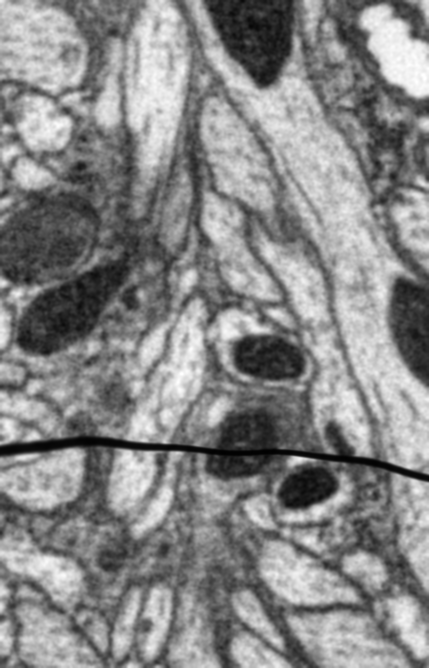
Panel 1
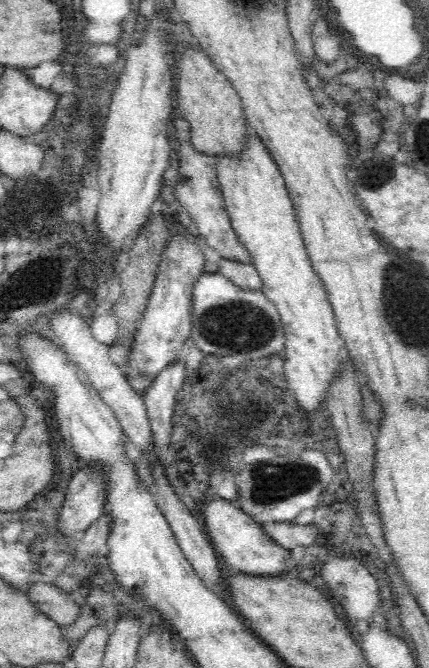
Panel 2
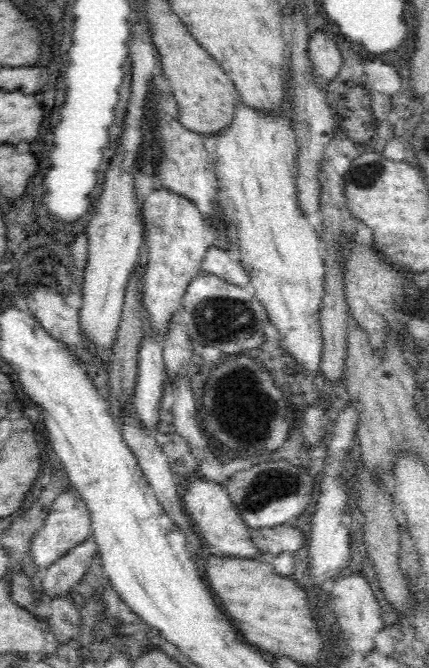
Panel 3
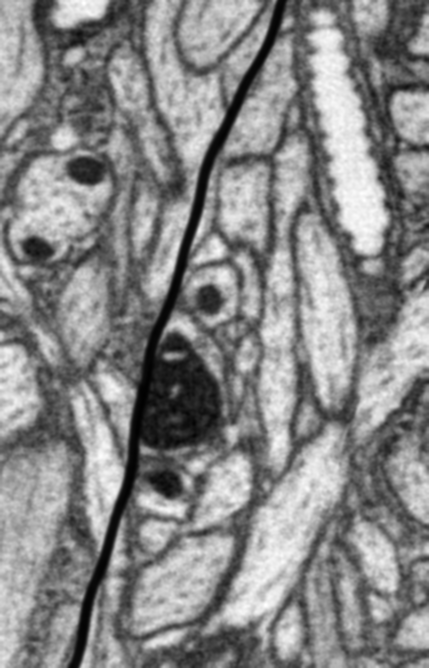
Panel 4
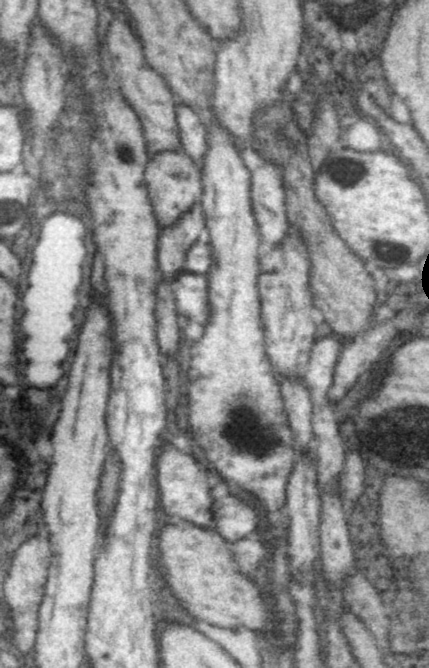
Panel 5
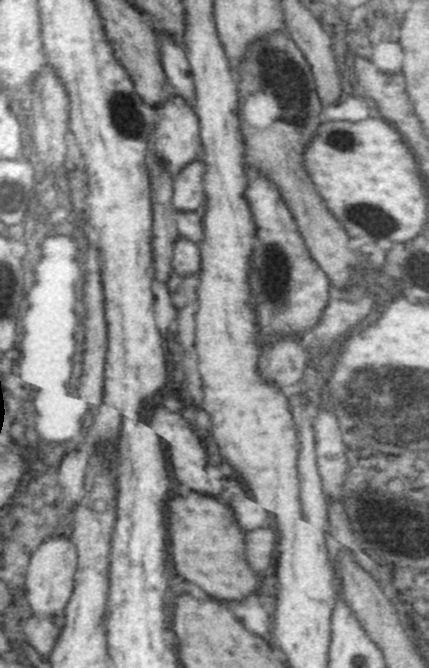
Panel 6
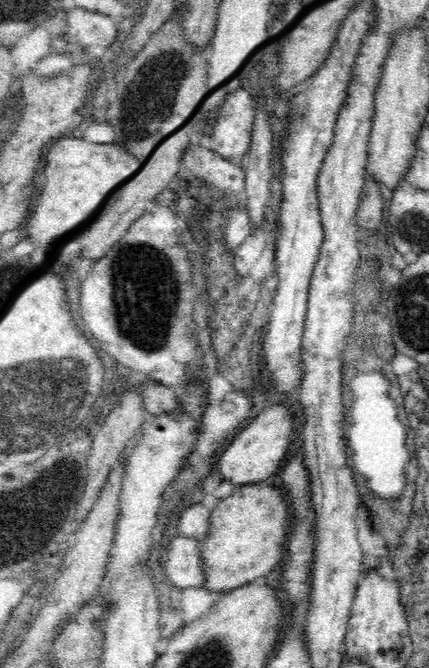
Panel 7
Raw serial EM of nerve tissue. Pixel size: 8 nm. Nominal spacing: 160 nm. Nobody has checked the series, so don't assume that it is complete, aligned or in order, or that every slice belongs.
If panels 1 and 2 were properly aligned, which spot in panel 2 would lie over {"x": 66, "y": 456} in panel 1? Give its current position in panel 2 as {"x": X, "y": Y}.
{"x": 47, "y": 447}

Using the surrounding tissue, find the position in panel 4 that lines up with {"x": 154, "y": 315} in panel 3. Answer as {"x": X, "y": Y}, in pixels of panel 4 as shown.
{"x": 267, "y": 303}

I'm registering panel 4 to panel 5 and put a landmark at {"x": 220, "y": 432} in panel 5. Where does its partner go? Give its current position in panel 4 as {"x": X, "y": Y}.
{"x": 200, "y": 420}

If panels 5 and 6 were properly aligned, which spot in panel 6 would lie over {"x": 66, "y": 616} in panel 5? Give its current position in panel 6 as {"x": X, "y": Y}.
{"x": 91, "y": 600}

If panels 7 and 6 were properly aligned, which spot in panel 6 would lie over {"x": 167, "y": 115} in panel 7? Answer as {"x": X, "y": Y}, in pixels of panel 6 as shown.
{"x": 264, "y": 91}

